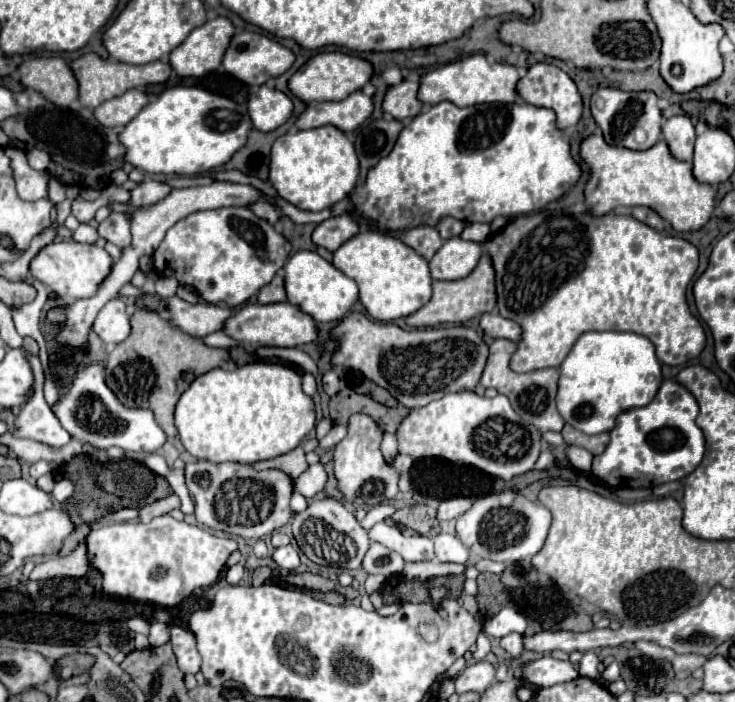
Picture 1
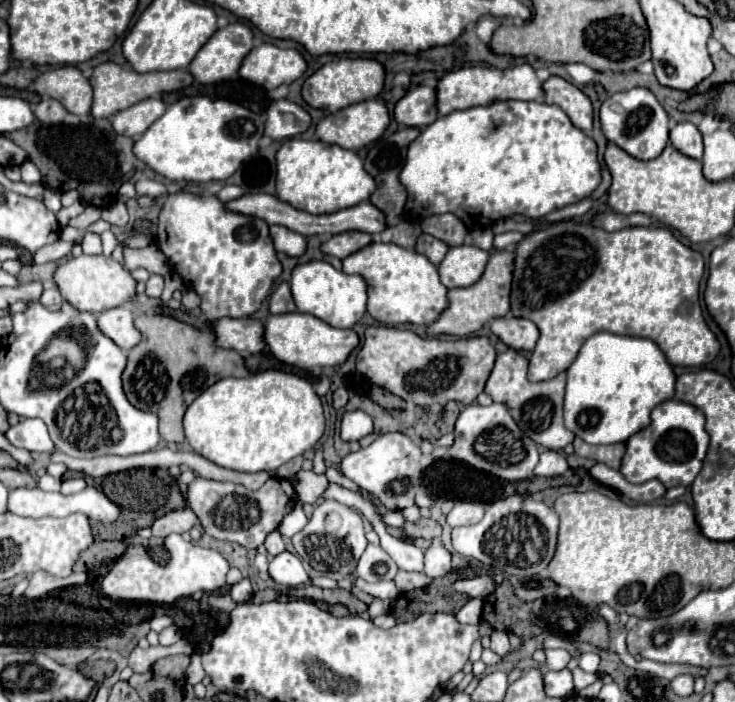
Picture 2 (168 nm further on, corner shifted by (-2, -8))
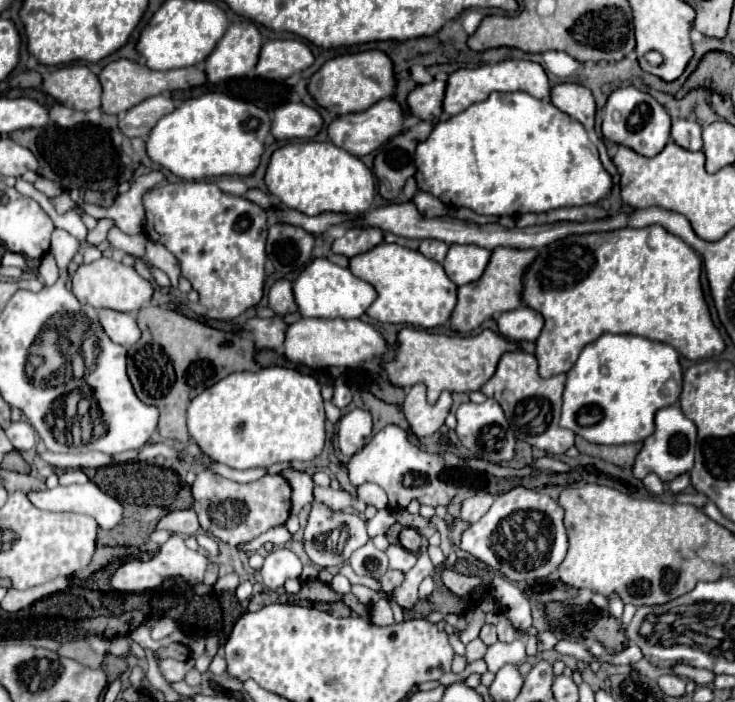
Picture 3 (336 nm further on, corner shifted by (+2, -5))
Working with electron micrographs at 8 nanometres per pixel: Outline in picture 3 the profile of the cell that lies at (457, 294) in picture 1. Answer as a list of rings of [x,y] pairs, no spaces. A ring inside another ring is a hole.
[[[496,247],[492,251],[490,263],[486,265],[482,277],[474,283],[458,287],[458,301],[450,317],[450,329],[458,333],[468,333],[478,329],[486,319],[490,319],[494,313],[504,313],[518,309],[522,305],[520,293],[522,293],[522,273],[530,261],[534,261],[536,251],[534,249],[514,249],[514,247]]]

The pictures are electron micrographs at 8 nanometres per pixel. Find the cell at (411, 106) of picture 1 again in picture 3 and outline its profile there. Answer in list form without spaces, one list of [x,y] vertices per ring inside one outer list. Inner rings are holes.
[[[444,81],[418,85],[406,99],[410,113],[422,121],[438,121],[442,117],[442,89],[446,89]]]

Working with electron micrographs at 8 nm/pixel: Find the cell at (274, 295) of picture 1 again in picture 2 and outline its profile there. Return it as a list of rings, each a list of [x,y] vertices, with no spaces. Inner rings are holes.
[[[288,282],[278,284],[270,296],[270,312],[272,314],[286,314],[286,312],[294,312],[294,310],[296,310],[296,304],[292,300]]]

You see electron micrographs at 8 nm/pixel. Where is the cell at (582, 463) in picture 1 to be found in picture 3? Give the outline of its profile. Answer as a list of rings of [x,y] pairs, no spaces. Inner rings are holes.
[[[650,473],[650,475],[644,477],[644,487],[646,487],[648,493],[654,493],[654,495],[662,493],[662,481],[654,473]]]

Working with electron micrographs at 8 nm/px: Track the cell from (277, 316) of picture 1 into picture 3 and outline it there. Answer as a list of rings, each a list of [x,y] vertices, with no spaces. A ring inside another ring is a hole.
[[[300,319],[286,329],[284,355],[292,363],[302,363],[312,369],[322,367],[358,367],[362,361],[380,357],[386,351],[382,335],[360,319]]]

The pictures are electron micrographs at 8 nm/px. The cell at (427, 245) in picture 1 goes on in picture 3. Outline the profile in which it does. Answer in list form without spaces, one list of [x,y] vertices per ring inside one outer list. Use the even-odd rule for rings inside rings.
[[[422,239],[418,251],[420,251],[424,257],[428,257],[428,259],[442,261],[442,259],[446,257],[448,245],[446,245],[444,241],[438,241],[438,239]]]

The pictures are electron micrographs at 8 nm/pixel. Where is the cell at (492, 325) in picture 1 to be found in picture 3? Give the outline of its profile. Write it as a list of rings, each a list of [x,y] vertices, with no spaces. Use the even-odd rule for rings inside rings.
[[[518,307],[514,311],[506,311],[498,317],[496,323],[500,333],[510,341],[536,341],[544,327],[542,315],[532,311],[530,307]]]

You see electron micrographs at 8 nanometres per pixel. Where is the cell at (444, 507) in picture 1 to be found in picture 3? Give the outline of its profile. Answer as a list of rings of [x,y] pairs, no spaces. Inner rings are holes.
[[[478,493],[474,497],[464,499],[460,505],[460,519],[468,525],[476,523],[490,509],[492,501],[494,501],[494,497],[490,493]]]

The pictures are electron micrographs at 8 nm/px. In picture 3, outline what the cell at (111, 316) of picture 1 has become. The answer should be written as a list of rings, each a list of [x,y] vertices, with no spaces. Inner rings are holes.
[[[100,309],[98,319],[100,319],[100,325],[104,327],[106,335],[118,345],[130,347],[140,339],[140,329],[136,325],[134,313],[122,313],[122,311],[114,311],[114,309]]]

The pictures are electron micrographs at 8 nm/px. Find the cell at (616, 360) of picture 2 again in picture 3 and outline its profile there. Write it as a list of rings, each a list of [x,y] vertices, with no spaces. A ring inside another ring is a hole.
[[[602,333],[596,341],[588,343],[574,367],[566,373],[566,389],[562,403],[560,425],[572,429],[576,435],[584,437],[590,443],[600,445],[622,445],[622,443],[640,443],[654,431],[654,413],[660,407],[674,405],[682,389],[682,369],[678,363],[678,353],[666,343],[658,343],[638,335],[614,335]],[[672,383],[674,391],[666,391],[666,385]]]

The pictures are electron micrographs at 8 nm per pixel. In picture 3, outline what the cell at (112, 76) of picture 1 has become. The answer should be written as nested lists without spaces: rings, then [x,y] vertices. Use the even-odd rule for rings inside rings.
[[[118,59],[108,63],[100,75],[102,85],[102,111],[108,115],[122,115],[126,109],[138,105],[140,101],[160,95],[164,91],[176,91],[176,89],[190,89],[196,85],[202,85],[206,81],[206,73],[202,67],[190,67],[190,69],[170,69],[170,71],[152,71],[146,65],[140,65],[130,59]]]

